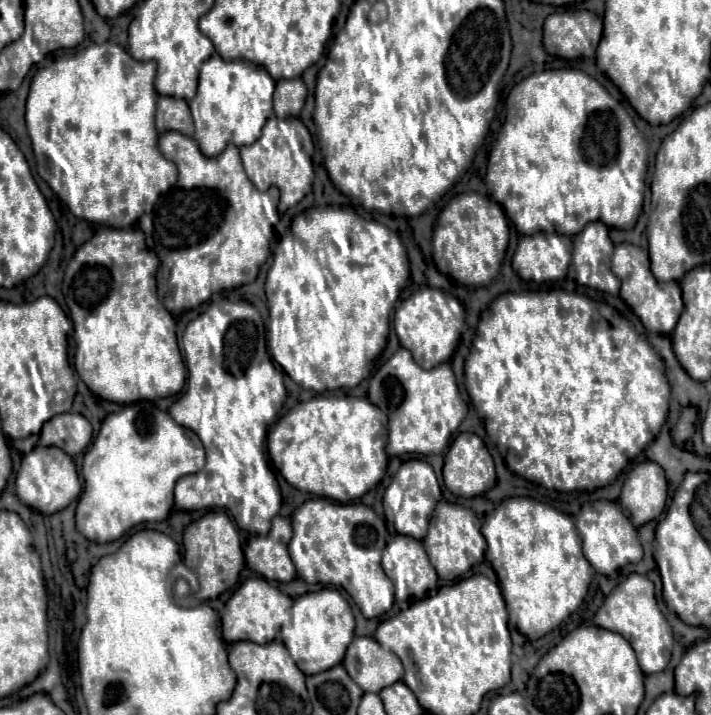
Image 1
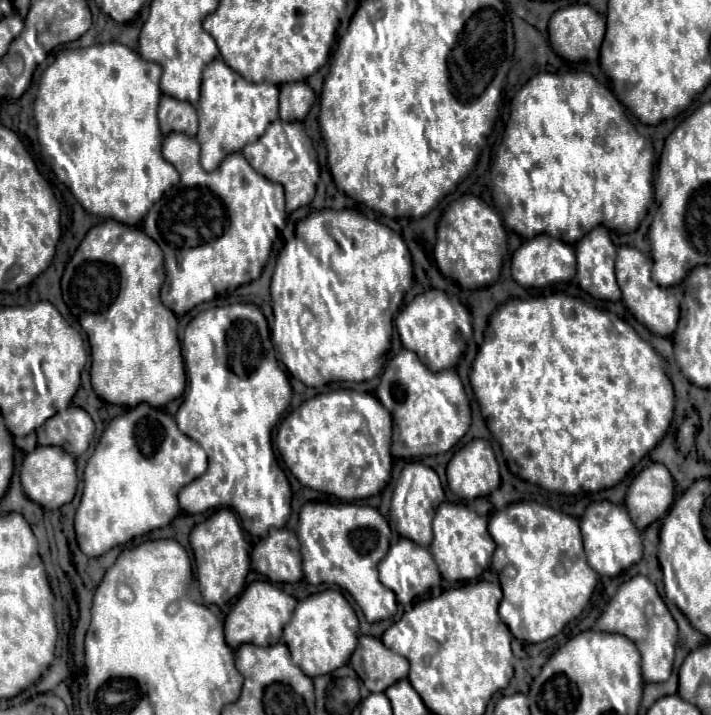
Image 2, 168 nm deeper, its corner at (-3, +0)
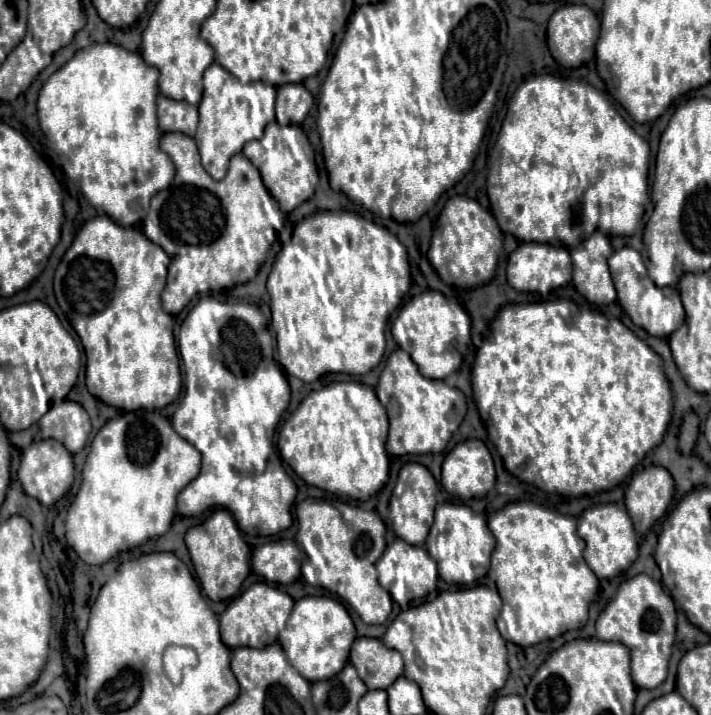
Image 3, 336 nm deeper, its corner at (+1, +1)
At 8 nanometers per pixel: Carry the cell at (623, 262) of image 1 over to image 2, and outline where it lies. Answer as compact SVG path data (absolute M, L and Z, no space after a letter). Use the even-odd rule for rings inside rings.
M619 247L617 251L617 283L623 291L623 303L625 307L635 315L639 323L643 323L651 333L661 337L671 337L677 321L679 321L679 303L681 303L681 291L679 289L663 289L651 279L651 261L635 247Z

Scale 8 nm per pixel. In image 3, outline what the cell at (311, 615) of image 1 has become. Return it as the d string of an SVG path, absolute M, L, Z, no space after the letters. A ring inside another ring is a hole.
M305 596L297 600L285 630L279 634L279 642L289 662L309 682L333 678L345 666L353 640L355 624L345 606L331 596Z

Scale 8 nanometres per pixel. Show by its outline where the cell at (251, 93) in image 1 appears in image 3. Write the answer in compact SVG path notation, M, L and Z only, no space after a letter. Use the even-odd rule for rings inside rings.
M213 62L205 70L203 84L205 90L199 102L199 128L195 134L195 142L201 154L203 168L215 180L221 180L227 172L231 156L239 154L245 142L259 140L263 136L265 126L275 120L275 88L265 86L263 82L241 84L217 62Z

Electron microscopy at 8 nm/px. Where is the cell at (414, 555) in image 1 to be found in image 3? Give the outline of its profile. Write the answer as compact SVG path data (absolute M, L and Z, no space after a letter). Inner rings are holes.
M399 538L383 552L383 556L377 560L375 568L379 572L379 584L391 594L391 598L401 608L407 608L411 600L421 600L437 588L437 566L431 560L429 552L425 552L423 546L413 546Z

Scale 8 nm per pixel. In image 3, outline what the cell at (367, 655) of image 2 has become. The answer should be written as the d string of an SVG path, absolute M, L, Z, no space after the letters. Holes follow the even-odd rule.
M355 638L349 662L357 668L369 690L387 688L403 674L401 654L385 648L385 644L377 638Z

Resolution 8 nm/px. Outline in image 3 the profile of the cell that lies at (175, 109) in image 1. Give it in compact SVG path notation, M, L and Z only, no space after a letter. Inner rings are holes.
M167 96L157 98L157 118L161 132L183 132L187 136L195 136L195 128L199 122L197 106L177 102Z

